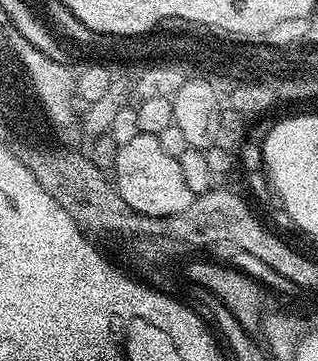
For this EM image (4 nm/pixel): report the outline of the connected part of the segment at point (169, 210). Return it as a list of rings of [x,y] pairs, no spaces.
[[[139,133],[130,143],[119,146],[116,152],[114,182],[122,199],[142,216],[166,217],[178,215],[190,207],[193,193],[186,187],[182,167],[177,158],[166,155],[159,136],[155,133]]]

